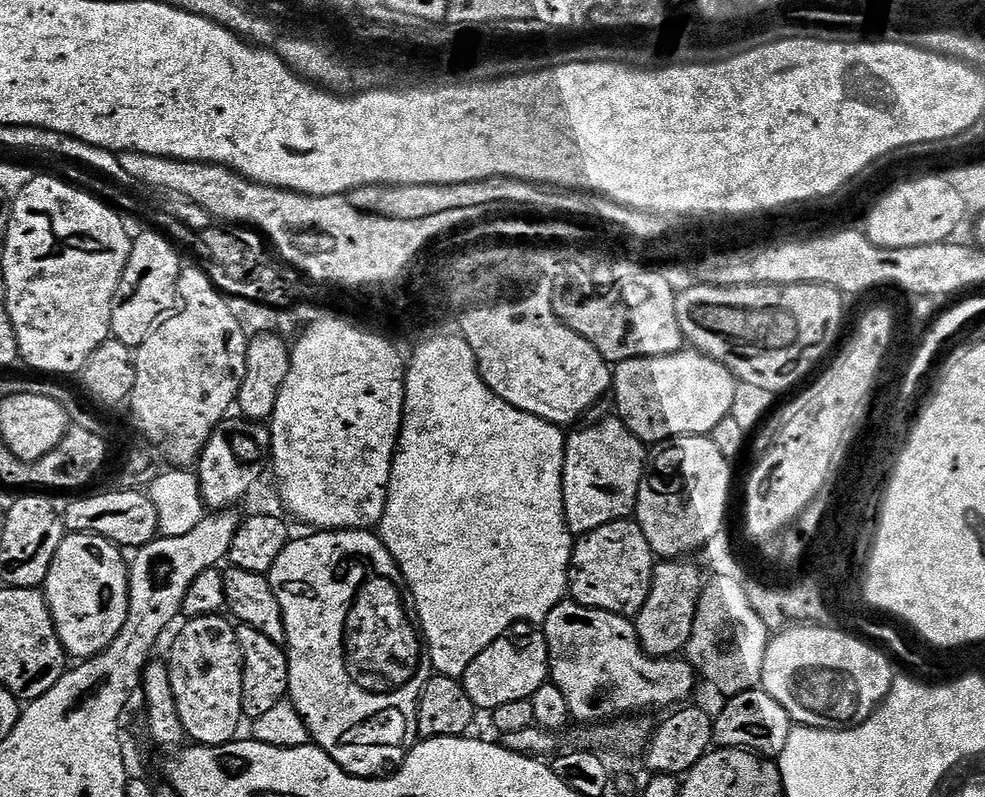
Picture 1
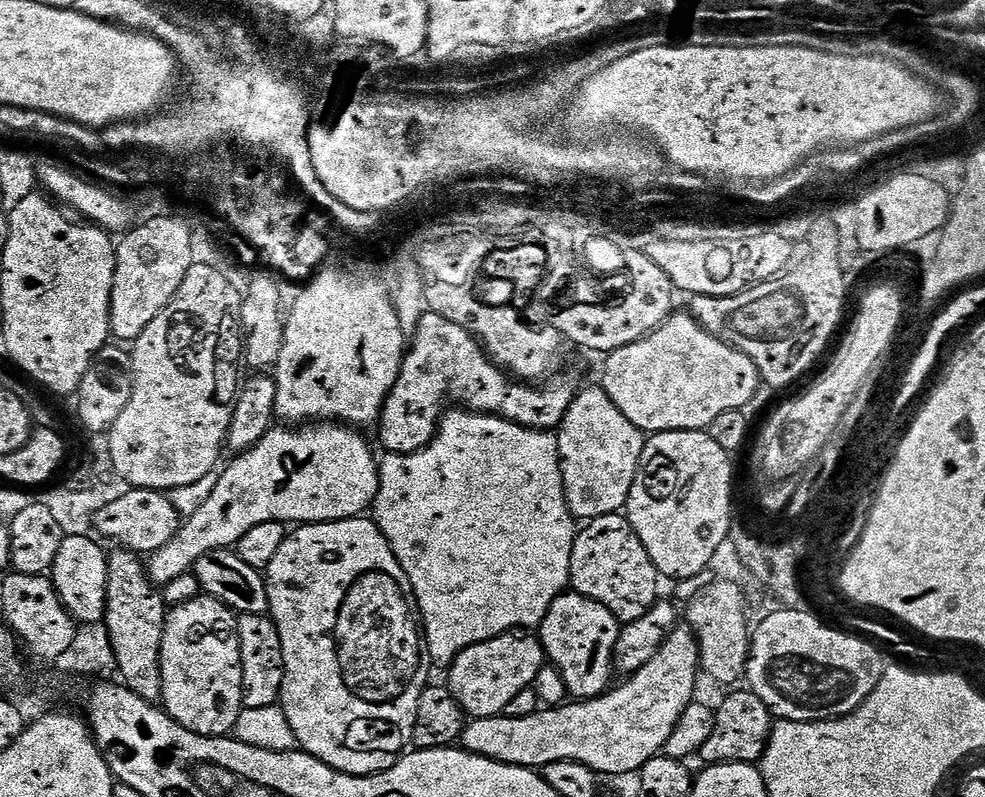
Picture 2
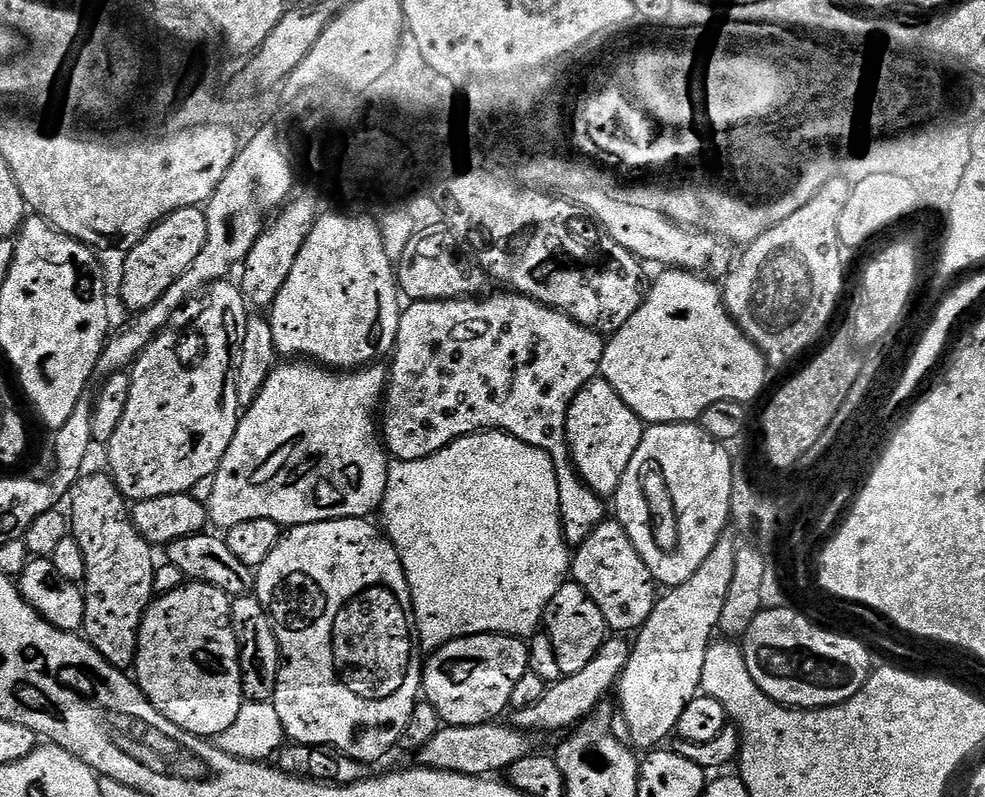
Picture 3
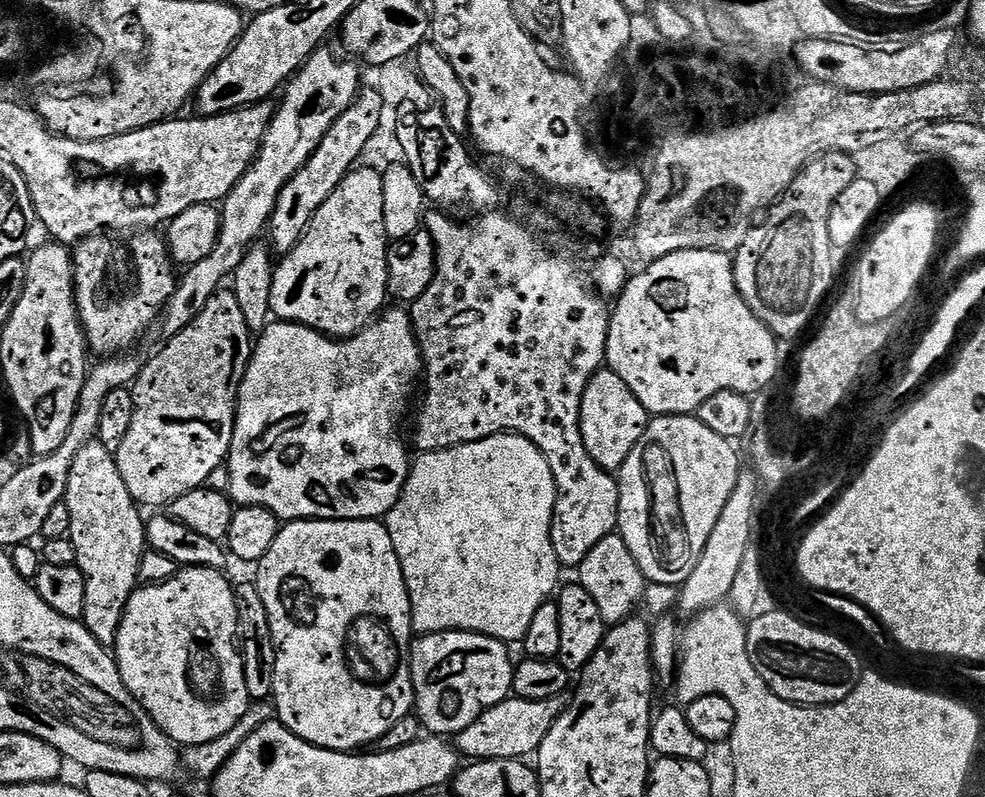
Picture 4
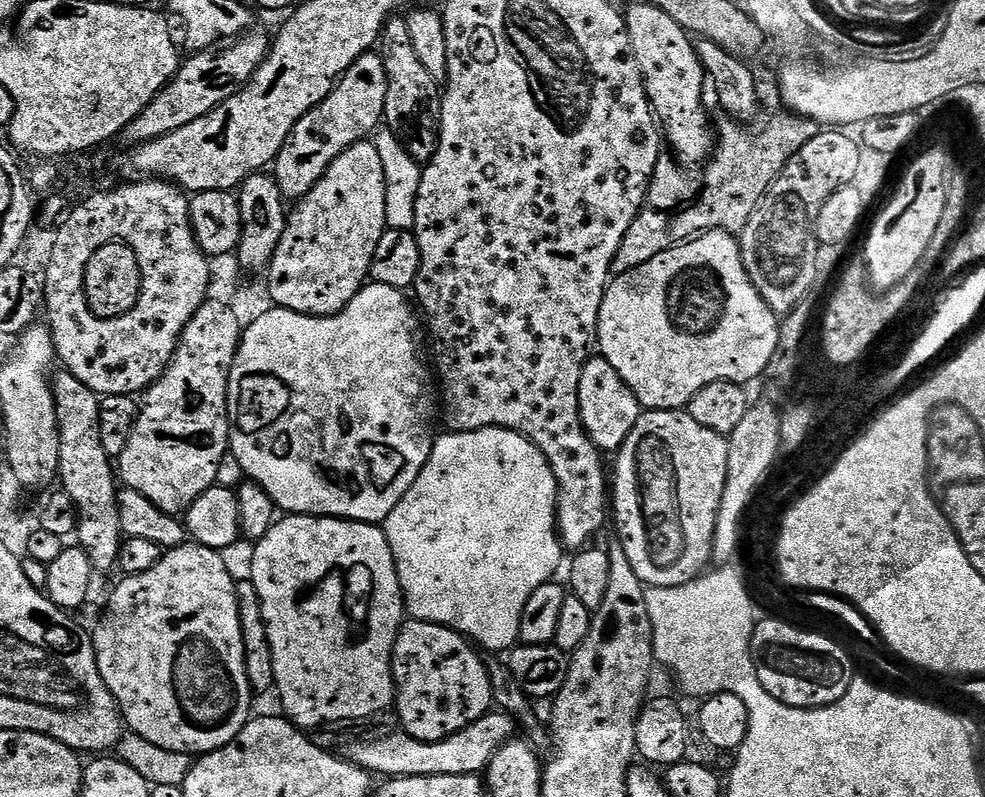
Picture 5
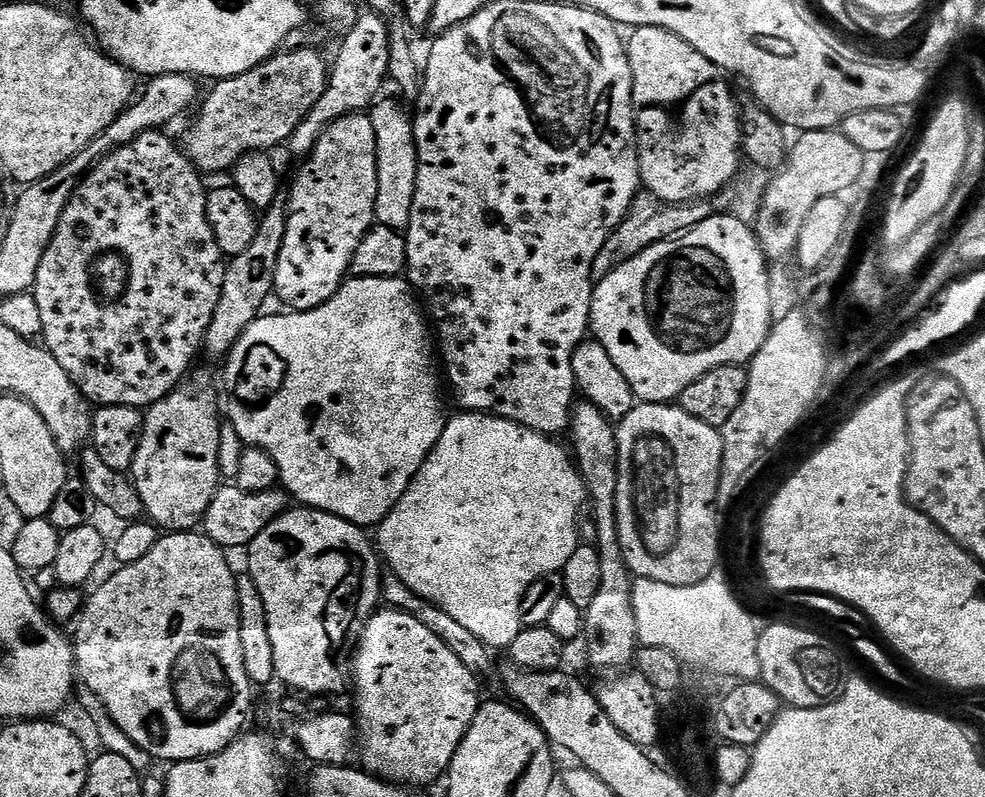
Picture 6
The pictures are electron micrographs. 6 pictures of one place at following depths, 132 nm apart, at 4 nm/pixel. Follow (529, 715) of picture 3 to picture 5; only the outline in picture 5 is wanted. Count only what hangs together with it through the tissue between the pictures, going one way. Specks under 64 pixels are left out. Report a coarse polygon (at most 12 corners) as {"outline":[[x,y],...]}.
{"outline":[[490,710],[438,742],[396,730],[346,752],[382,778],[483,773],[517,735]]}

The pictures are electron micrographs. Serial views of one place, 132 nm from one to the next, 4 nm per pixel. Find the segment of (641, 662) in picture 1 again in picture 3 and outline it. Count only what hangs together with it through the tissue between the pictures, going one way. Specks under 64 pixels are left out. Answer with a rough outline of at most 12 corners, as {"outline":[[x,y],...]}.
{"outline":[[575,582],[550,598],[542,624],[561,676],[578,674],[610,636]]}

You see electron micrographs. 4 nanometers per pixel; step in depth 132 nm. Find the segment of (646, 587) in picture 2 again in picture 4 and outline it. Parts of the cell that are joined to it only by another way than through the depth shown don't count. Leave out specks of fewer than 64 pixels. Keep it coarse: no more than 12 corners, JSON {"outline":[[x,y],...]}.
{"outline":[[619,534],[580,563],[604,625],[641,607],[644,574]]}

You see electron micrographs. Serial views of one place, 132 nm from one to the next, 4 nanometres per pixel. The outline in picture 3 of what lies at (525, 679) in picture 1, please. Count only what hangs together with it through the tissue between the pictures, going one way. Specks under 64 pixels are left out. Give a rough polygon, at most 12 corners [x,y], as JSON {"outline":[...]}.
{"outline":[[463,636],[427,657],[422,692],[445,725],[510,708],[529,672],[519,636]]}

